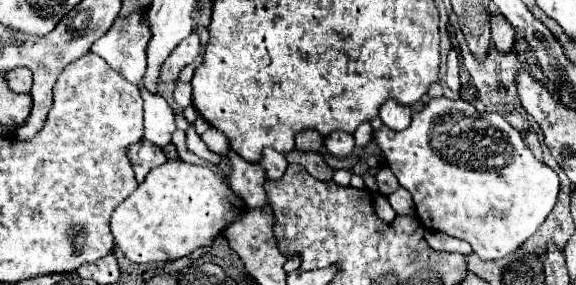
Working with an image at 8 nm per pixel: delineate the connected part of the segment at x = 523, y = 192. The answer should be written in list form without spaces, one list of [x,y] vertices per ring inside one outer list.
[[[431,99],[423,111],[413,113],[413,121],[405,131],[383,127],[381,131],[373,131],[373,139],[383,151],[399,185],[413,195],[421,223],[431,231],[443,231],[471,243],[473,253],[481,259],[499,259],[515,251],[539,229],[557,203],[557,173],[533,157],[519,131],[503,115],[479,113],[463,99]]]

